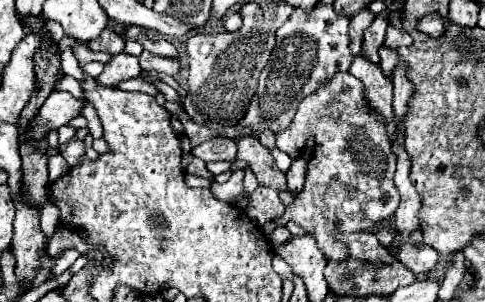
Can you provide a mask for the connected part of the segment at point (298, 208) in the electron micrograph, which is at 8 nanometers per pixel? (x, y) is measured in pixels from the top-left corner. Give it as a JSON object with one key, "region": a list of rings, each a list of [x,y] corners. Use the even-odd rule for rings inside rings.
{"region":[[[339,71],[299,103],[291,125],[277,131],[277,145],[285,133],[309,133],[315,141],[315,149],[308,162],[303,191],[297,195],[297,201],[285,209],[285,215],[273,221],[277,225],[295,221],[315,237],[317,247],[329,261],[343,263],[349,259],[349,249],[335,237],[339,233],[371,231],[399,207],[399,191],[393,183],[397,157],[391,149],[385,117],[365,99],[365,85],[349,71]],[[343,93],[357,93],[357,107],[351,103],[353,99],[343,97]]]}

